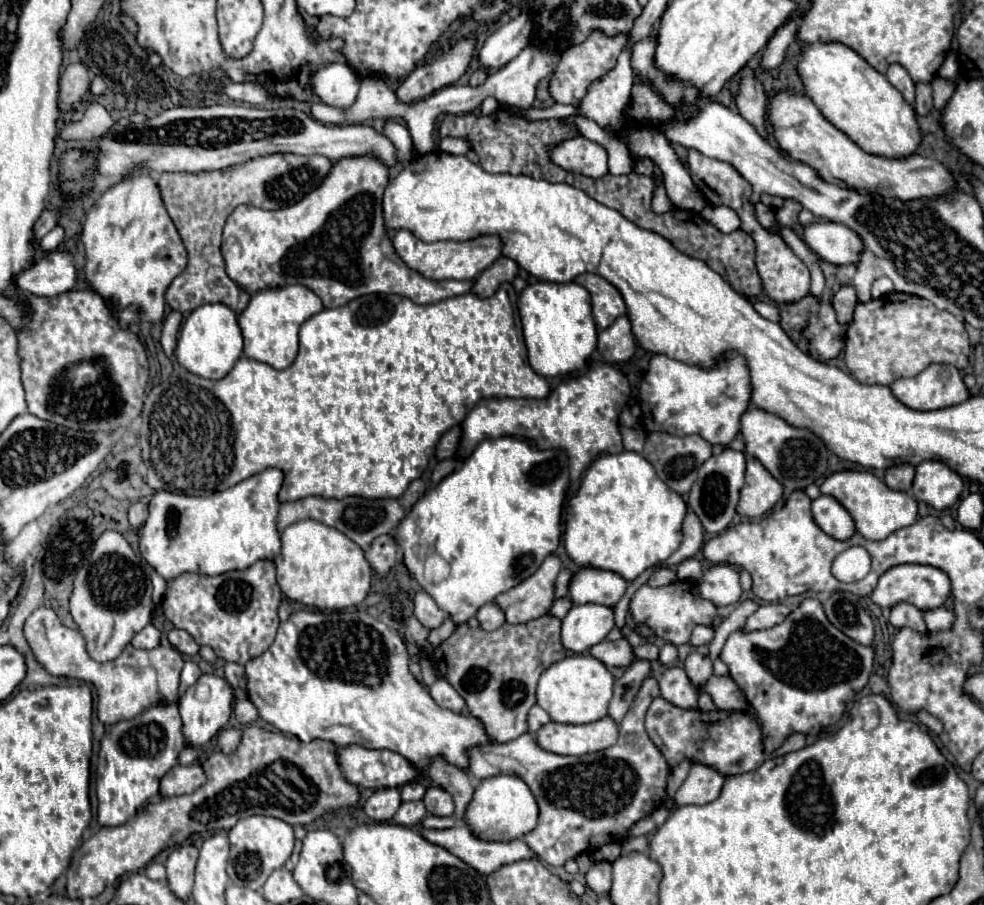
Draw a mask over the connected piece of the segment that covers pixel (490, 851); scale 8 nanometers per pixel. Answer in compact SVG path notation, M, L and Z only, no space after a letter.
M458 824L450 830L422 830L422 834L424 834L426 840L446 848L448 852L452 852L454 856L458 856L460 860L464 860L466 864L470 864L476 872L480 872L484 876L488 876L490 872L496 872L498 868L502 868L506 864L526 860L526 858L536 858L534 852L530 852L530 846L522 838L516 838L516 840L510 840L510 842L486 842L486 840L480 840L480 838L472 836L472 832L464 824Z

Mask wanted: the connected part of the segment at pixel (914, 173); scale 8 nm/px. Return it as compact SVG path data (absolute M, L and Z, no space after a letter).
M788 90L768 94L768 120L772 124L772 132L778 146L792 160L814 168L824 182L844 182L848 188L866 190L870 194L880 196L894 196L898 200L932 198L954 190L952 174L938 160L924 158L918 154L910 154L906 158L884 158L864 152L844 132L834 128L808 96L794 94Z

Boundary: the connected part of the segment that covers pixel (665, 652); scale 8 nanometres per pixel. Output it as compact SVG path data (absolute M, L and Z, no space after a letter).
M664 644L660 648L660 654L658 654L658 660L662 666L672 666L676 662L676 656L678 656L678 650L674 644Z

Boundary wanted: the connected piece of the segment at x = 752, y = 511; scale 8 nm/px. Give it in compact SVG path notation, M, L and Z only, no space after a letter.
M748 460L746 484L740 492L738 514L748 518L760 518L782 498L782 484L756 460Z

